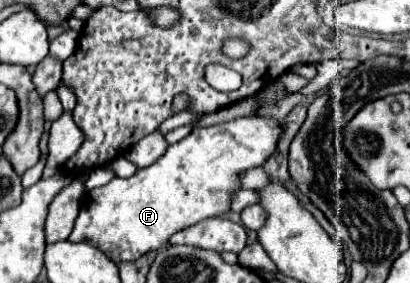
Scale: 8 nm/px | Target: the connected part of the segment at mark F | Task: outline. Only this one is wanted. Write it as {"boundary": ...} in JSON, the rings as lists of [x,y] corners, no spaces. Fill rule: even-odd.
{"boundary":[[[238,118],[210,128],[194,128],[184,140],[170,144],[168,150],[148,168],[138,170],[130,178],[114,178],[106,186],[90,190],[76,218],[70,240],[96,240],[96,246],[112,258],[112,262],[134,262],[140,256],[160,250],[166,246],[168,238],[208,216],[220,216],[230,208],[230,194],[238,190],[238,174],[246,168],[262,166],[266,158],[274,152],[280,136],[280,126],[272,118]]]}

